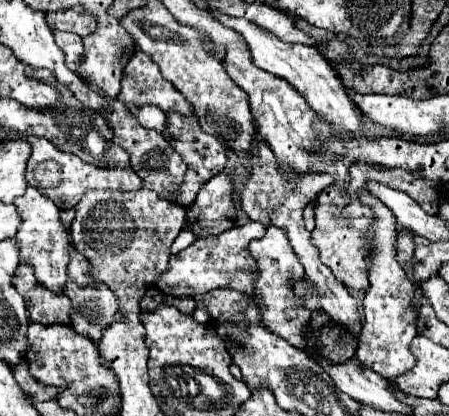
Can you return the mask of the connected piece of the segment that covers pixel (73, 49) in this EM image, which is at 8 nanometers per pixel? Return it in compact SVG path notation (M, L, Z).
M53 30L55 36L55 44L65 52L65 64L71 72L75 72L89 88L93 88L93 84L89 84L89 80L85 80L85 76L81 76L77 72L77 64L81 64L81 52L83 52L83 44L81 44L81 36L73 34L73 32L61 32L61 30Z

